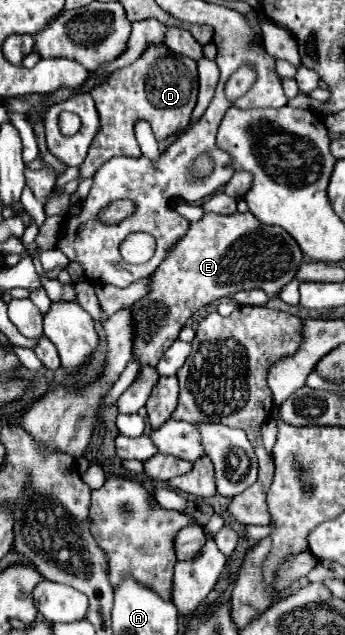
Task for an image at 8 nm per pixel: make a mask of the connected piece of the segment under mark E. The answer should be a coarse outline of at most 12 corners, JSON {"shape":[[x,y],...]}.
{"shape":[[250,211],[206,213],[124,307],[156,367],[202,305],[270,299],[302,249]]}

